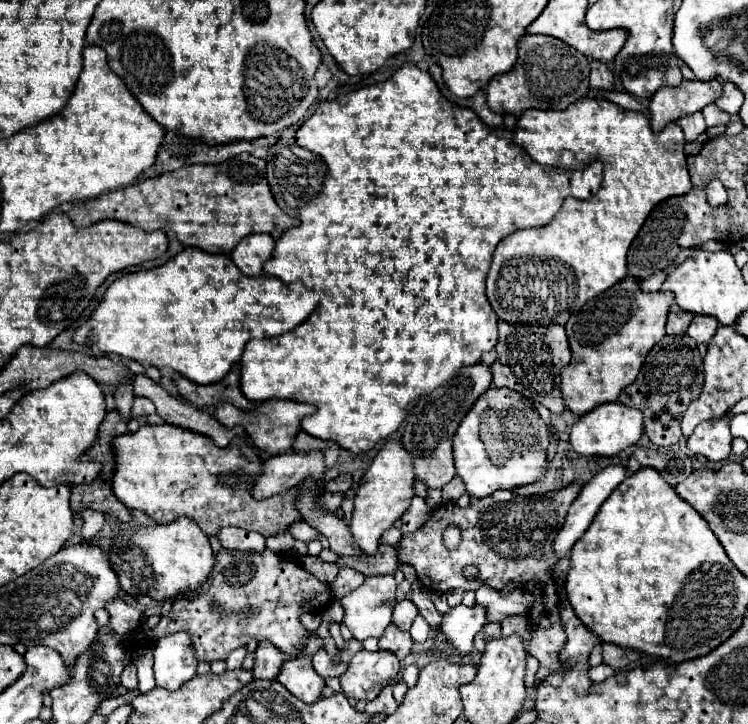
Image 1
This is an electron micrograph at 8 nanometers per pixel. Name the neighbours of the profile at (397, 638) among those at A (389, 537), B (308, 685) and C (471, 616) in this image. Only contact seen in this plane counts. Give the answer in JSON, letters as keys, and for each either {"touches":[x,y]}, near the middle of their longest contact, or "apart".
{"A":"apart","B":"apart","C":"apart"}

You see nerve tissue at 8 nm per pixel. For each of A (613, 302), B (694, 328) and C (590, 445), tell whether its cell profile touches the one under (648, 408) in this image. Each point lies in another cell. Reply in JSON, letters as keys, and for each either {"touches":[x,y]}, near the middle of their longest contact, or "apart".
{"A":{"touches":[640,368]},"B":{"touches":[691,338]},"C":{"touches":[637,410]}}

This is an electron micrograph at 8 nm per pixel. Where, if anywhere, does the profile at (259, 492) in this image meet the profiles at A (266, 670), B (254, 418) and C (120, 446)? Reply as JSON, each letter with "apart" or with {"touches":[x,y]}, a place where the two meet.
{"A":"apart","B":{"touches":[278,453]},"C":{"touches":[271,495]}}

